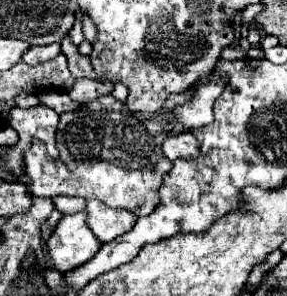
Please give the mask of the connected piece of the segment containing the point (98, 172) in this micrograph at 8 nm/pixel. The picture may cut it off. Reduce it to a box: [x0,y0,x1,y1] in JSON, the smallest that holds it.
[24,73,226,217]

